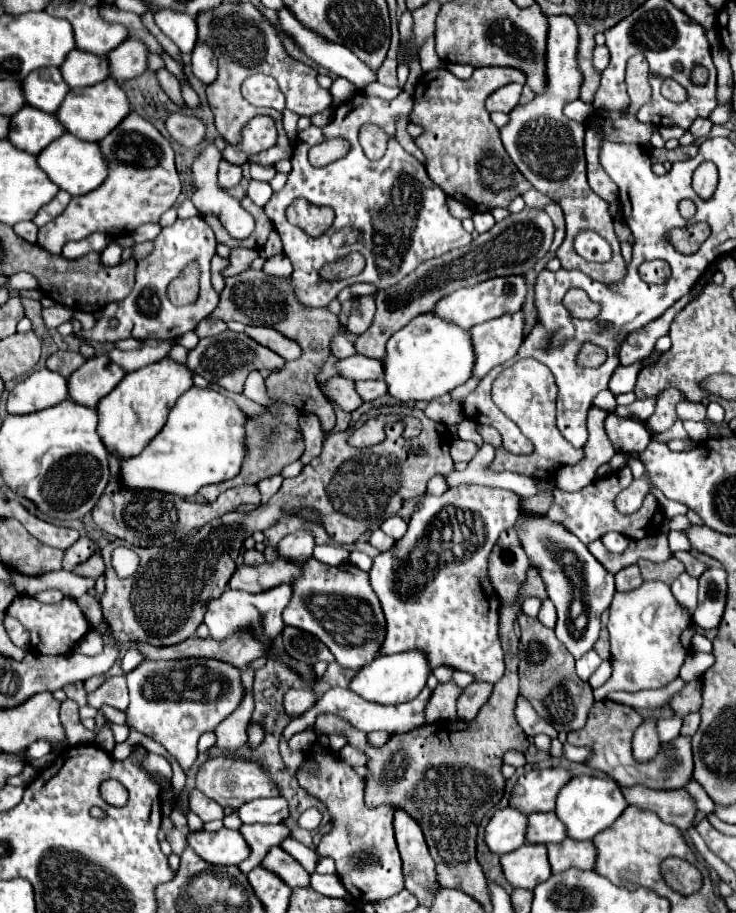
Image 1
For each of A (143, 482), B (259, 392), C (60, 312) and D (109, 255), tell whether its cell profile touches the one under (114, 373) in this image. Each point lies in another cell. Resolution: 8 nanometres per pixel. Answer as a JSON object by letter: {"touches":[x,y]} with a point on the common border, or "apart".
{"A":"apart","B":"apart","C":"apart","D":"apart"}

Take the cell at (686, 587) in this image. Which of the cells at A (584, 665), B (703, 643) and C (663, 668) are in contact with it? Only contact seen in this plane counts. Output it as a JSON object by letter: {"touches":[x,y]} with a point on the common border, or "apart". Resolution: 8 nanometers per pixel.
{"A":"apart","B":"apart","C":{"touches":[676,599]}}

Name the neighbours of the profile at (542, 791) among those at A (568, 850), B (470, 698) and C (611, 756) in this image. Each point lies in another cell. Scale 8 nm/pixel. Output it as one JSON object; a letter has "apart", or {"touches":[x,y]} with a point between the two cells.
{"A":"apart","B":"apart","C":"apart"}

